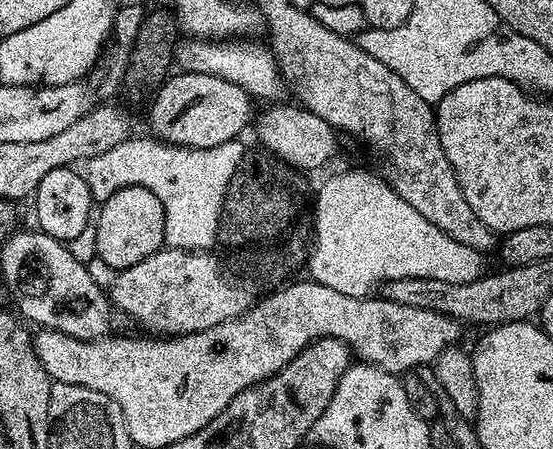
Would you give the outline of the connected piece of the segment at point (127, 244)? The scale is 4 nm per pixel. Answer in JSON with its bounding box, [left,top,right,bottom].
[94,186,166,271]

